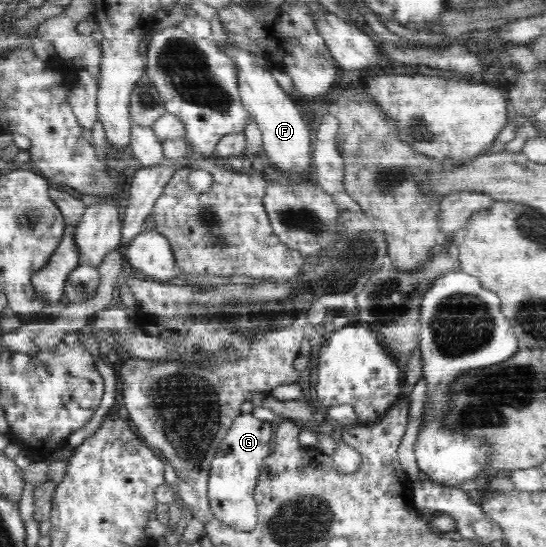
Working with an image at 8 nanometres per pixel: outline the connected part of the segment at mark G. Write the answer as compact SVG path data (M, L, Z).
M244 413L233 420L211 461L207 496L213 517L239 531L252 531L258 523L255 487L262 462L272 451L274 429L270 422L254 417L253 413Z

